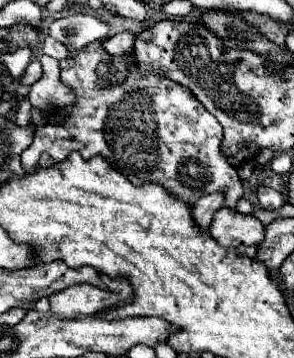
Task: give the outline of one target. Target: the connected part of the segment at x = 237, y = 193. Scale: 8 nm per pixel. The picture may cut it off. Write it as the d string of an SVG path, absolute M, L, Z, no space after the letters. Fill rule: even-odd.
M91 43L85 47L85 51L79 53L73 61L61 61L61 83L71 87L71 91L77 97L75 105L65 107L65 119L61 125L45 125L35 131L35 139L31 147L23 153L23 169L33 171L35 165L39 163L39 155L47 151L53 159L61 161L65 159L71 151L79 151L85 159L91 159L93 155L103 155L117 171L121 171L131 183L159 183L163 185L169 193L179 197L181 201L193 205L201 195L209 195L213 191L223 191L225 193L225 207L235 207L237 199L243 195L243 185L241 179L235 171L235 167L221 155L221 125L219 121L205 109L201 103L197 103L195 95L177 85L171 83L171 79L165 79L161 75L141 75L137 71L137 63L129 59L127 63L127 77L125 83L105 83L99 79L97 67L107 65L109 75L113 75L113 65L111 65L111 55L103 49L101 43Z

